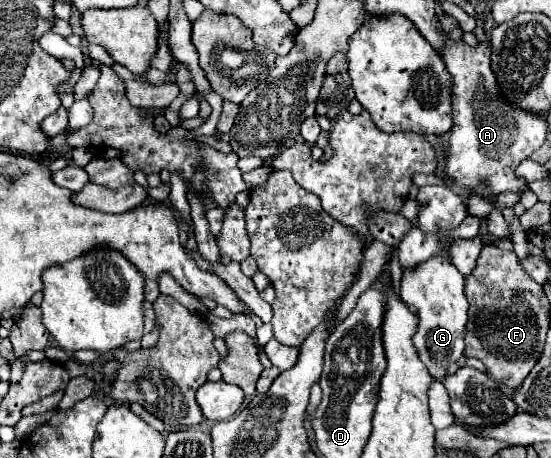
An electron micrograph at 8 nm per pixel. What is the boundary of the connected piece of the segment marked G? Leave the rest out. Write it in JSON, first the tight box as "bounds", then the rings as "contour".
{"bounds":[400,256,468,378],"contour":[[[432,256],[418,264],[416,268],[402,270],[400,298],[416,310],[420,322],[414,336],[420,360],[434,378],[440,378],[444,370],[458,362],[464,350],[464,332],[468,320],[468,300],[464,296],[464,276],[442,256]]]}

